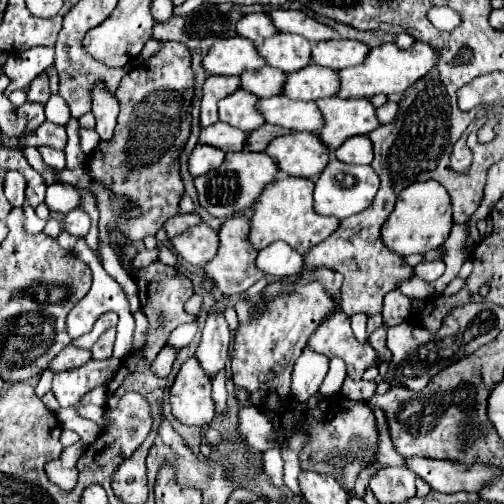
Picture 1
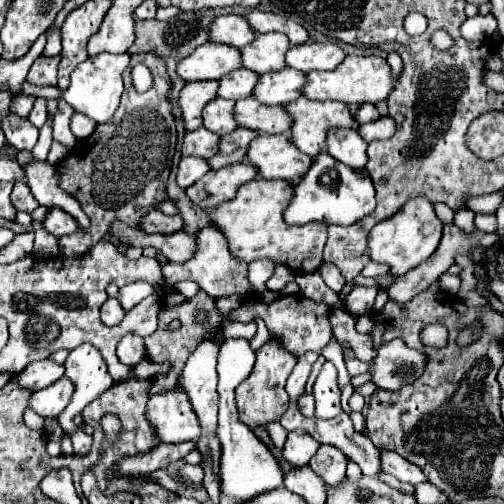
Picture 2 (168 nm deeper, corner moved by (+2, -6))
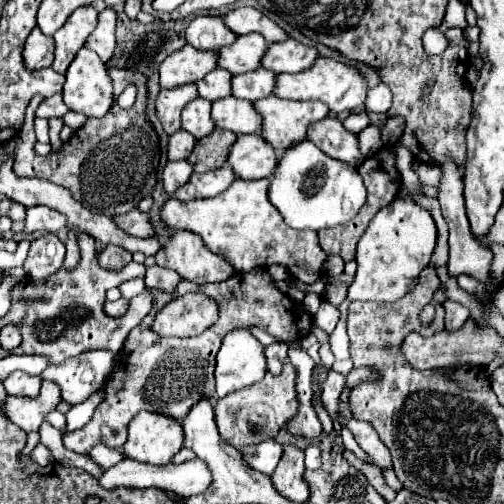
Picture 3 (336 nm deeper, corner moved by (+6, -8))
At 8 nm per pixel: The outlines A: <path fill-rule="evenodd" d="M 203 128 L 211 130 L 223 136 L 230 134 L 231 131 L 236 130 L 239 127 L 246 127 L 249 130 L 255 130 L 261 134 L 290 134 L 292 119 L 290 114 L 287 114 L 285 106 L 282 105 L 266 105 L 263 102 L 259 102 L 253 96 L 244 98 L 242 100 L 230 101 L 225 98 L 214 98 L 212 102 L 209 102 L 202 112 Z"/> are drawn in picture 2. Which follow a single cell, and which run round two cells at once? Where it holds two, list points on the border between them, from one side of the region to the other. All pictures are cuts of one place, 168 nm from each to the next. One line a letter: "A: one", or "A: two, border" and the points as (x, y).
A: two, border (235, 101), (233, 107), (234, 121), (239, 126)

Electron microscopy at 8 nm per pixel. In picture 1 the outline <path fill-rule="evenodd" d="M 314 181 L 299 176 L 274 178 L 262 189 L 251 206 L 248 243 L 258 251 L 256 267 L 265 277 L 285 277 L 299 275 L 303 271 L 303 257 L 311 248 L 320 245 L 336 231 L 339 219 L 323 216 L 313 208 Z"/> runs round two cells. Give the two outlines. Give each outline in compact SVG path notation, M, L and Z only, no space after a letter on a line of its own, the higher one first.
M299 176L277 177L269 182L251 206L252 218L249 219L247 239L252 248L260 251L275 241L282 241L304 257L311 248L320 245L331 236L339 225L339 219L323 216L314 211L313 188L314 181Z
M275 241L258 251L256 267L265 277L285 277L299 275L303 271L303 257L289 244Z

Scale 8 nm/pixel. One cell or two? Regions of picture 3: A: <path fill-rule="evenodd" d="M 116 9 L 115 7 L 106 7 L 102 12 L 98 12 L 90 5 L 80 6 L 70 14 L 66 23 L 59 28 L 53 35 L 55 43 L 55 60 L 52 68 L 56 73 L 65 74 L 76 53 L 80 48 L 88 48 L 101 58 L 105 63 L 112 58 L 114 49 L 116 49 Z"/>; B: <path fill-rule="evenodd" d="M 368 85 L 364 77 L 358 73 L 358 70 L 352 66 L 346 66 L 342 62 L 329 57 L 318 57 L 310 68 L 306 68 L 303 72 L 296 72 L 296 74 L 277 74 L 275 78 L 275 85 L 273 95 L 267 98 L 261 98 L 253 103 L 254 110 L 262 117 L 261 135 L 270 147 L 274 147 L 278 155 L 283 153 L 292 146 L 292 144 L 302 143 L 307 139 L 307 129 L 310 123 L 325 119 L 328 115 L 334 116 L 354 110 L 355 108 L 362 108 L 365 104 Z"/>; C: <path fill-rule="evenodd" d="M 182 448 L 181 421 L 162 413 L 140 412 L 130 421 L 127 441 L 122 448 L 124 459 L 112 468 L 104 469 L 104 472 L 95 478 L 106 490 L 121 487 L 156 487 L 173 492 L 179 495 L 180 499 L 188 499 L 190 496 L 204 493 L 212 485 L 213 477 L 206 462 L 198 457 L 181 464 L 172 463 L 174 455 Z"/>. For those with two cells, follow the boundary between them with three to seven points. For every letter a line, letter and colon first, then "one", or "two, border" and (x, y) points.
A: two, border (99, 12), (96, 25), (85, 39), (85, 46)
B: two, border (272, 95), (285, 99), (316, 100), (323, 103), (330, 113)
C: two, border (124, 457), (155, 465), (171, 463)

